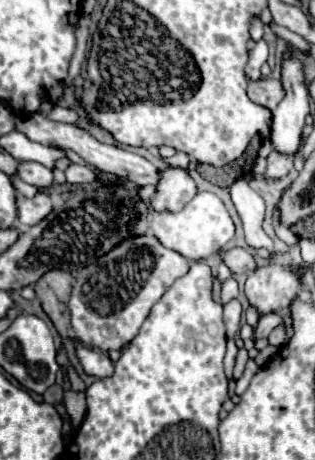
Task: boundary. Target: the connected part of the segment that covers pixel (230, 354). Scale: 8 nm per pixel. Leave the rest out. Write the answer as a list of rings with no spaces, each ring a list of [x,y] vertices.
[[[227,340],[227,354],[225,354],[225,374],[231,380],[233,378],[233,366],[235,366],[235,356],[237,356],[237,346],[233,340]]]

